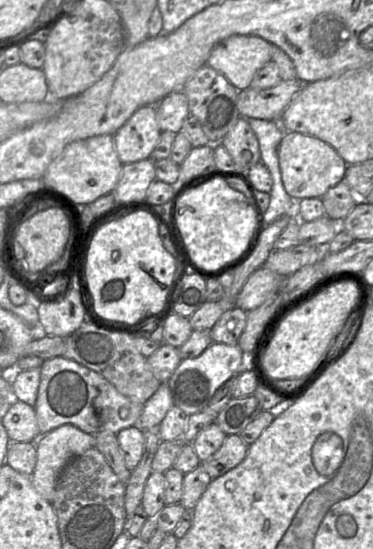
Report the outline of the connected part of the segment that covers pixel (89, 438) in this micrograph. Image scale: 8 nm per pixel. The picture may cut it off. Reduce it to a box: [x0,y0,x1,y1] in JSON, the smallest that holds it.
[31,424,96,504]

